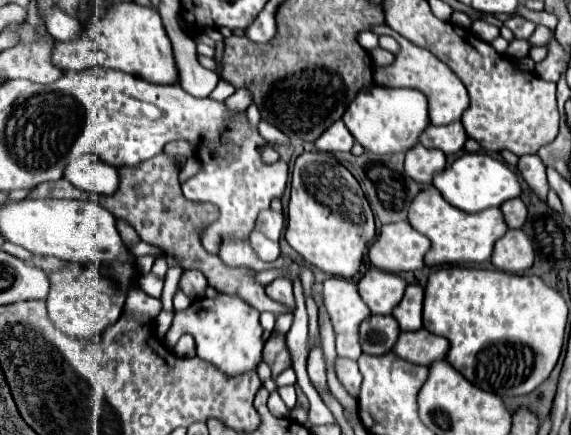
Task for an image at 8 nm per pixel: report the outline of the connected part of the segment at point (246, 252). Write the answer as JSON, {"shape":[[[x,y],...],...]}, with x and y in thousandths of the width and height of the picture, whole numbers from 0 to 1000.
{"shape":[[[420,549],[420,554],[396,554],[382,582],[392,600],[392,609],[399,614],[438,614],[438,618],[452,618],[452,623],[461,623],[468,618],[487,616],[483,605],[478,602],[478,609],[468,609],[459,605],[438,554],[434,549]]]}

